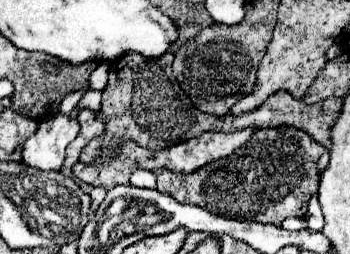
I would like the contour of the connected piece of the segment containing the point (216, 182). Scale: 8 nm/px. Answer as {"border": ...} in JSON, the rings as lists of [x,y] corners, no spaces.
{"border":[[[292,126],[260,128],[252,138],[230,156],[206,164],[192,174],[174,174],[170,170],[154,170],[158,192],[170,194],[182,204],[206,206],[208,212],[242,220],[280,226],[286,218],[306,218],[310,194],[318,190],[316,162],[326,148],[312,140],[304,130]]]}

